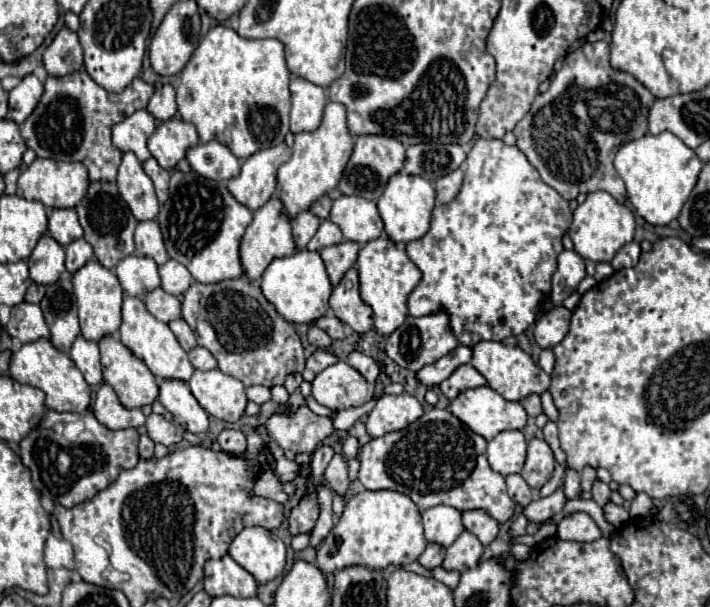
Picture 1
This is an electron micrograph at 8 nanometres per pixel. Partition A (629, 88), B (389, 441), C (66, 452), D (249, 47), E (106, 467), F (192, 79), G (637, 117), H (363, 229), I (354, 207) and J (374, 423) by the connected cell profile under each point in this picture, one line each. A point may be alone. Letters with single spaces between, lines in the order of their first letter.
A G
B
C E
D F
H I
J

